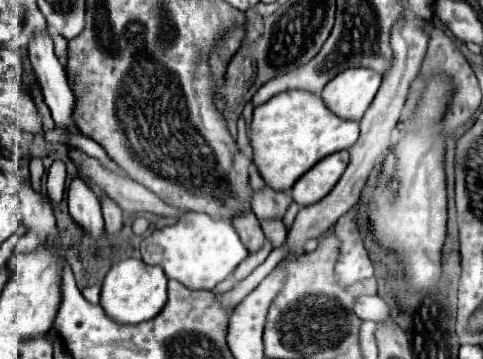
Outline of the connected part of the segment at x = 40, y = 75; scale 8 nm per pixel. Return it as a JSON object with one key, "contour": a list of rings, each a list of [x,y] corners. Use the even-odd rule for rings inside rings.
{"contour":[[[48,33],[30,41],[30,61],[38,79],[38,85],[44,95],[44,103],[50,107],[52,119],[56,125],[74,125],[74,95],[68,87],[68,77],[54,55],[54,43]]]}

